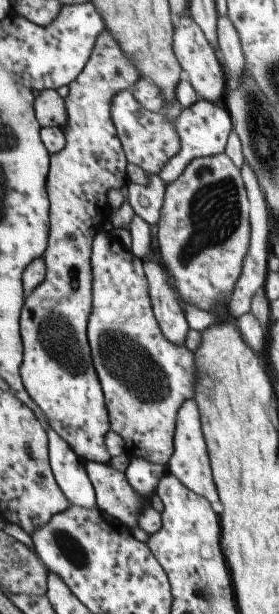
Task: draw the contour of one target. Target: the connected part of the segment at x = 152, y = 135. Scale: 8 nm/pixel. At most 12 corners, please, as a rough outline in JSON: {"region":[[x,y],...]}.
{"region":[[129,89],[111,112],[128,161],[156,175],[178,153],[173,122]]}

